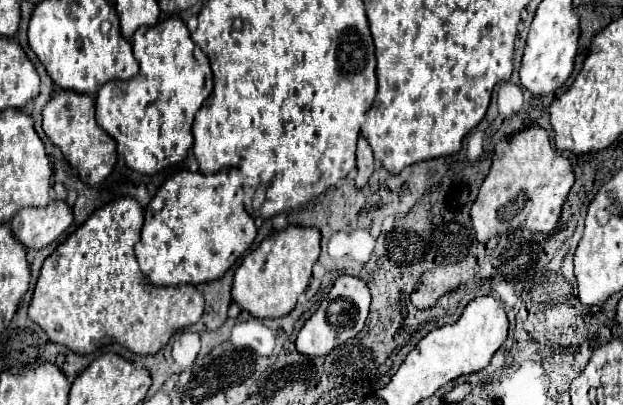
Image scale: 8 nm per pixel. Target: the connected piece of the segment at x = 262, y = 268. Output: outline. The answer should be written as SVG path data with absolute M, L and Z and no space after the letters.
M288 225L282 231L266 237L252 253L244 257L234 275L232 299L244 311L258 319L282 317L290 313L298 297L306 291L312 277L312 265L320 255L320 231L316 227Z

